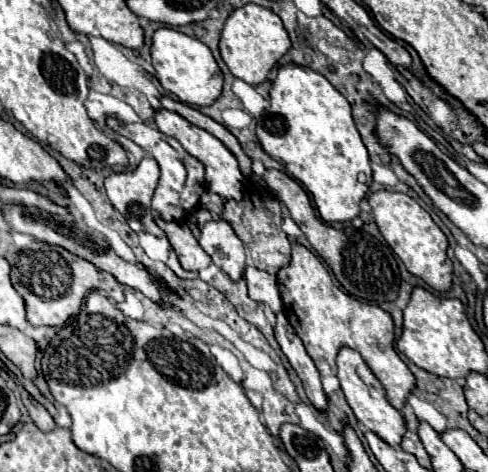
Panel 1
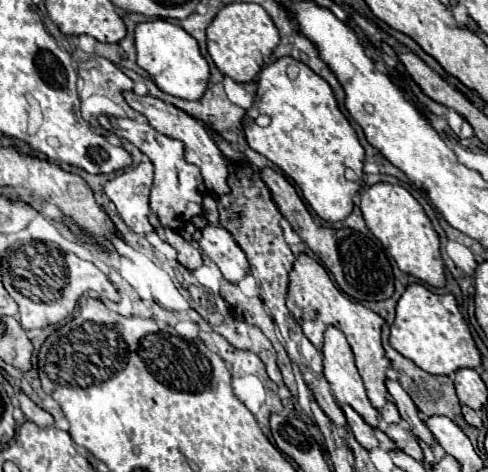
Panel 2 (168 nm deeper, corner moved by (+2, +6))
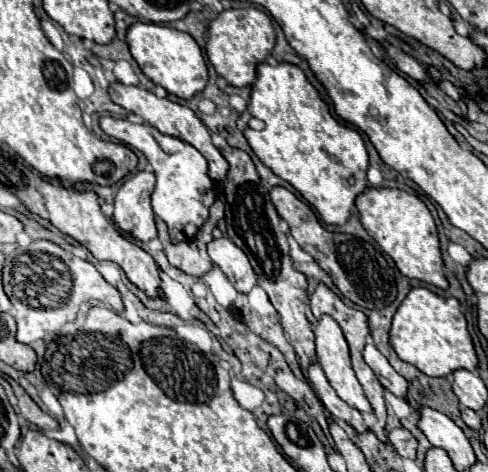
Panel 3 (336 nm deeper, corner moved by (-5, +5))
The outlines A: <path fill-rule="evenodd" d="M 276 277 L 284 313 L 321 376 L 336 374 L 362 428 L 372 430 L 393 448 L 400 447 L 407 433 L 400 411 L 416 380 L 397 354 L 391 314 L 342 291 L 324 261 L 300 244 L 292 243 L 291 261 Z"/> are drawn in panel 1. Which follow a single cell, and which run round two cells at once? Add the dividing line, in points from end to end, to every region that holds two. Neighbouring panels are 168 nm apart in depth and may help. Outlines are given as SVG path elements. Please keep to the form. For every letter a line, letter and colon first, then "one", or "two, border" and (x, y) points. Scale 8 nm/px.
A: two, border (335, 373), (336, 352), (343, 345), (352, 347), (376, 377), (386, 399), (399, 411)

